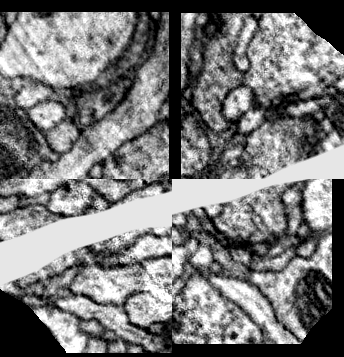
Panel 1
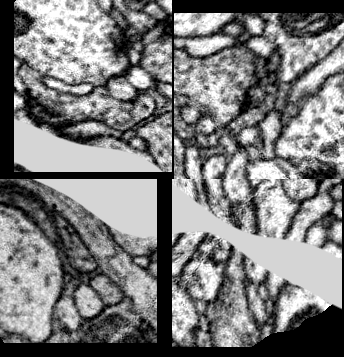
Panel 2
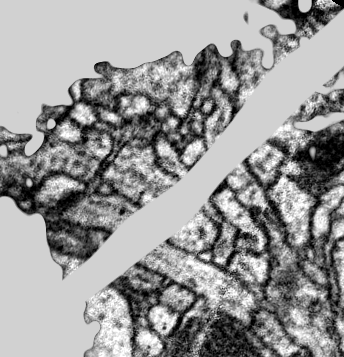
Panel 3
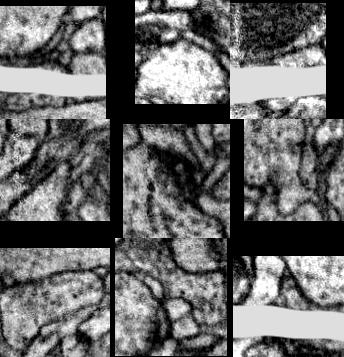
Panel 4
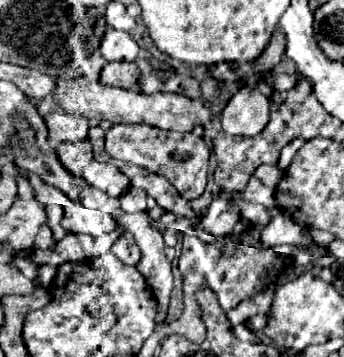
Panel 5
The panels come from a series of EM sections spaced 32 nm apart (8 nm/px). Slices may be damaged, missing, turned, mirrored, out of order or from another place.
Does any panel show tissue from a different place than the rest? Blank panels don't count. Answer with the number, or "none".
none

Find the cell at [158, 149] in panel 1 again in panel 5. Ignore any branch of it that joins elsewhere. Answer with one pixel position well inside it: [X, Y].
[149, 147]

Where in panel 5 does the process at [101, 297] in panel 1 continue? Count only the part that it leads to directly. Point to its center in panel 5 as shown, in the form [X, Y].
[82, 216]

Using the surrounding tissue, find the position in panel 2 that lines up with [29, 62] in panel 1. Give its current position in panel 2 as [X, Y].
[37, 310]

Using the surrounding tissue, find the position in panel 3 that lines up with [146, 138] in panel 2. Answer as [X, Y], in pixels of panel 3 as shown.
[110, 179]

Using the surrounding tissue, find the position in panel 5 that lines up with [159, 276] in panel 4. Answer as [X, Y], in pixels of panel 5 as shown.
[281, 140]

